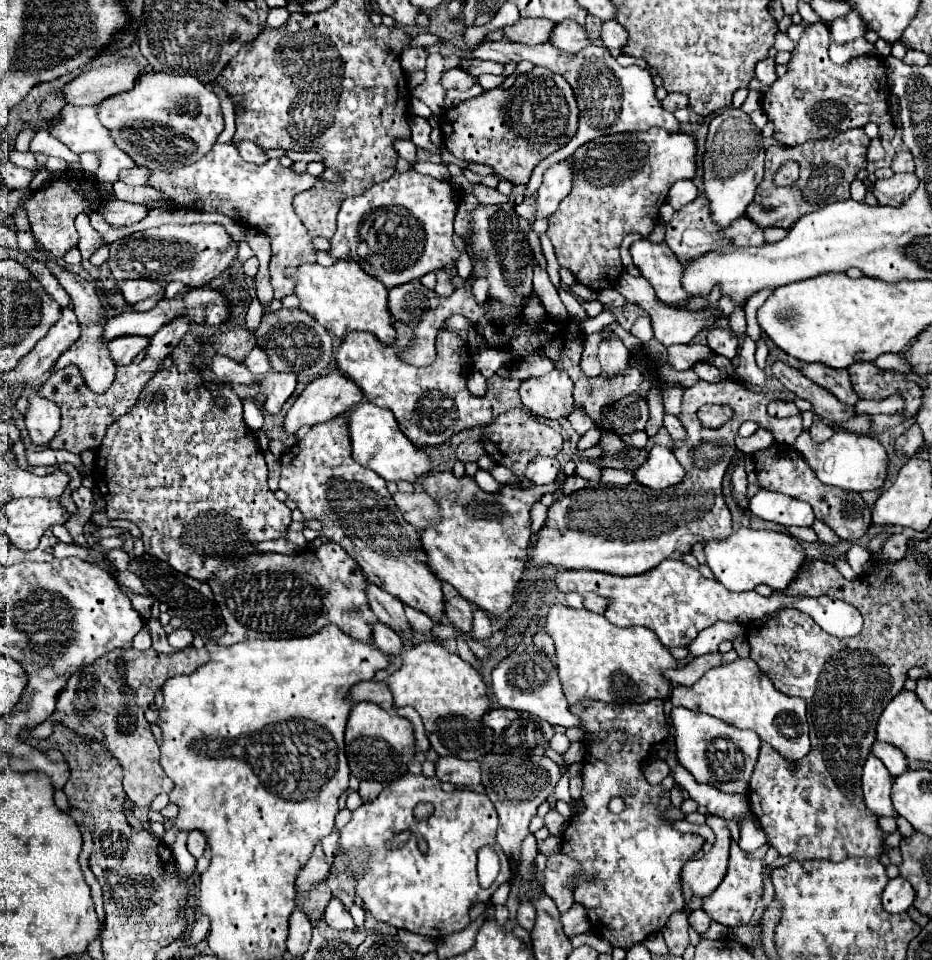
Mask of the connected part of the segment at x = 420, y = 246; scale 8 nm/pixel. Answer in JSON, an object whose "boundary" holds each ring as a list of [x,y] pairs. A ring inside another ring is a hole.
{"boundary":[[[410,168],[408,172],[398,172],[386,182],[374,184],[362,196],[346,198],[342,202],[342,208],[338,212],[338,230],[332,236],[330,256],[334,258],[350,256],[362,268],[366,268],[370,276],[384,282],[386,288],[418,280],[424,274],[444,268],[446,264],[456,262],[460,258],[462,252],[454,246],[454,228],[452,228],[454,216],[458,212],[458,200],[460,192],[452,182],[418,174],[414,168]]]}

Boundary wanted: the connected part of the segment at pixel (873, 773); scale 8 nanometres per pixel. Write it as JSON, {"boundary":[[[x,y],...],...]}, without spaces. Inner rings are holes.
{"boundary":[[[870,756],[864,764],[862,790],[864,790],[866,806],[874,810],[876,816],[898,818],[898,812],[894,810],[890,800],[892,784],[894,784],[894,776],[888,772],[888,768],[884,768],[884,764],[876,756]]]}

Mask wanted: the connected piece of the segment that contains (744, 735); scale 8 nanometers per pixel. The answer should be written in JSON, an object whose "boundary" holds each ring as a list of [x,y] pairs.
{"boundary":[[[686,708],[672,710],[672,724],[676,730],[676,756],[678,762],[698,780],[700,784],[710,784],[722,792],[746,792],[750,776],[754,772],[758,752],[760,752],[760,736],[752,730],[738,730],[730,724],[716,720],[706,714],[690,712]]]}

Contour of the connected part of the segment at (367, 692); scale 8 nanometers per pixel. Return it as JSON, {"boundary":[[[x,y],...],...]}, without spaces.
{"boundary":[[[360,682],[358,686],[354,686],[350,690],[350,700],[354,702],[374,702],[380,704],[380,708],[384,710],[394,710],[394,700],[392,700],[392,692],[388,688],[386,682]]]}

